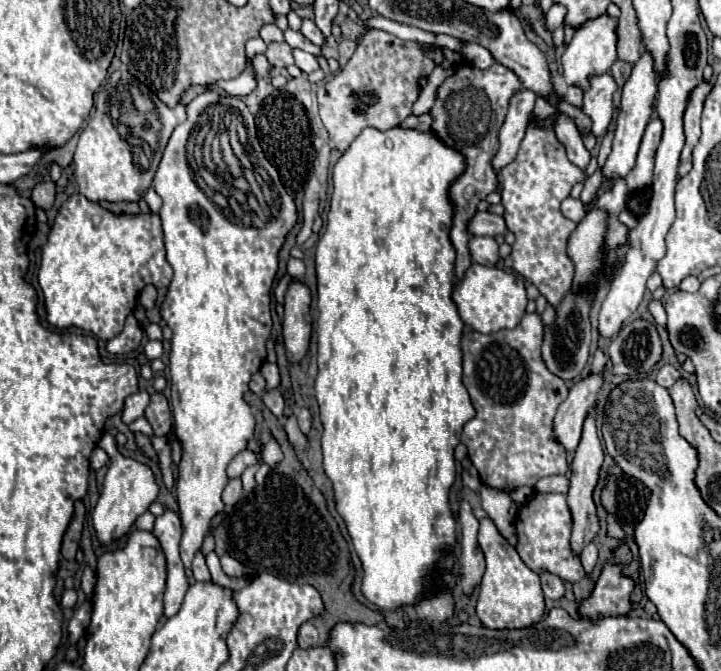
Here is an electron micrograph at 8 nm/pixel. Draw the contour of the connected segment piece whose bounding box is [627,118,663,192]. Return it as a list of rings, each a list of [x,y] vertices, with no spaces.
[[[659,118],[649,120],[641,146],[639,146],[639,154],[637,154],[637,164],[635,168],[627,174],[627,186],[631,192],[641,192],[645,188],[651,186],[651,178],[653,178],[653,162],[655,162],[655,152],[657,146],[661,142],[661,134],[663,134],[663,124]]]

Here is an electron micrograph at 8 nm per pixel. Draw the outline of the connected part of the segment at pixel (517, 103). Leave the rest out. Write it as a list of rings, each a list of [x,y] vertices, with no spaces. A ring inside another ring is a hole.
[[[521,90],[519,94],[513,96],[509,112],[505,116],[505,124],[499,132],[499,150],[497,156],[493,156],[493,170],[499,172],[501,168],[505,168],[505,164],[511,164],[517,156],[519,144],[525,136],[527,124],[529,124],[529,116],[535,104],[535,94],[529,90]]]

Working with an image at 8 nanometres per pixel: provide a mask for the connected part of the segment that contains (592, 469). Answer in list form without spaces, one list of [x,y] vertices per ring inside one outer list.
[[[595,408],[589,410],[585,422],[583,422],[583,436],[581,442],[575,450],[575,458],[571,462],[571,476],[569,476],[569,492],[567,492],[567,504],[569,504],[569,512],[573,518],[573,536],[571,536],[571,550],[575,556],[581,554],[581,550],[593,540],[593,536],[599,530],[599,522],[597,522],[597,510],[593,504],[593,488],[597,484],[599,478],[599,468],[603,464],[603,448],[599,442],[599,434],[597,434],[597,426],[595,426]]]

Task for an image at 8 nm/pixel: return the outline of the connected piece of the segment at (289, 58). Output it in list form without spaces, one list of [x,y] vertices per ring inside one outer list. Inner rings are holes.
[[[273,42],[273,44],[267,44],[267,58],[273,66],[285,68],[293,64],[293,50],[287,42]]]

